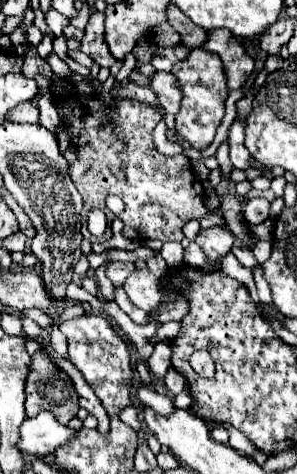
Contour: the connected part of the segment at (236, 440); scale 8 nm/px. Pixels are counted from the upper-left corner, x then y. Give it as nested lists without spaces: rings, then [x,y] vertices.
[[[202,419],[202,421],[206,421],[208,431],[212,431],[212,429],[226,429],[226,431],[230,433],[228,445],[230,445],[232,449],[236,449],[238,453],[242,455],[252,455],[252,453],[256,451],[256,447],[254,447],[236,427],[232,427],[230,423],[218,423],[218,421],[210,421],[210,419]]]

